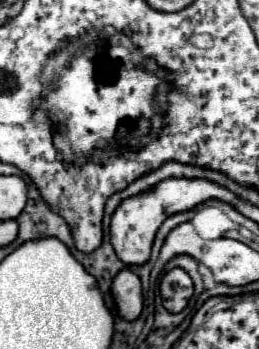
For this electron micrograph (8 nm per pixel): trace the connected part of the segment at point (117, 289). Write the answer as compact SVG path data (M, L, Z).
M121 270L111 286L111 296L119 310L119 316L127 322L139 318L143 310L143 296L141 296L141 280L129 270Z

